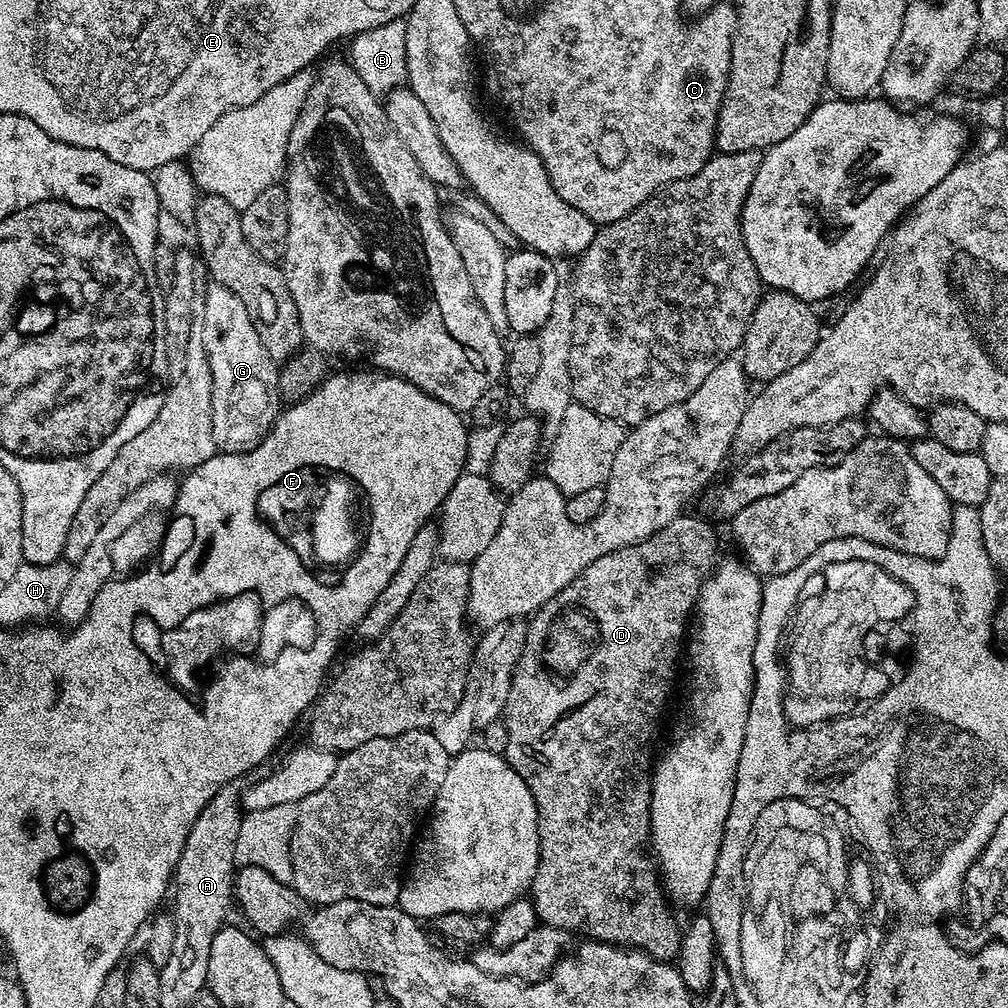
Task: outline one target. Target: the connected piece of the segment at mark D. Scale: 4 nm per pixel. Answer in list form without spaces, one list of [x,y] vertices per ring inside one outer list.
[[[681,514],[674,518],[662,530],[650,534],[650,538],[639,540],[636,544],[610,554],[602,554],[598,562],[590,562],[570,586],[566,586],[550,602],[542,605],[527,621],[528,633],[520,661],[512,671],[512,685],[508,701],[504,707],[503,722],[508,731],[506,750],[503,757],[511,768],[526,782],[538,810],[538,838],[540,839],[540,857],[538,870],[532,879],[530,899],[536,908],[541,925],[550,928],[563,928],[569,934],[585,932],[588,940],[601,940],[603,944],[615,944],[617,948],[636,948],[655,960],[675,961],[680,953],[682,924],[672,917],[674,911],[662,883],[658,865],[650,855],[650,822],[652,802],[652,776],[654,755],[652,739],[656,736],[656,727],[660,724],[660,715],[668,704],[668,695],[672,692],[672,683],[676,680],[676,659],[682,656],[682,641],[686,636],[684,619],[693,615],[696,600],[700,596],[700,587],[712,574],[718,563],[716,556],[716,532],[703,515],[688,516]]]

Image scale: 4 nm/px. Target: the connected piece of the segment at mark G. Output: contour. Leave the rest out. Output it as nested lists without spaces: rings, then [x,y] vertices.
[[[215,282],[202,292],[202,342],[208,351],[210,374],[214,382],[214,395],[211,399],[213,415],[214,444],[219,453],[244,453],[254,449],[268,435],[276,418],[282,410],[278,378],[280,369],[277,361],[266,354],[266,346],[262,346],[262,338],[258,338],[258,330],[254,330],[254,322],[250,314],[246,314],[246,306],[242,306],[242,298],[234,294],[226,286]]]

